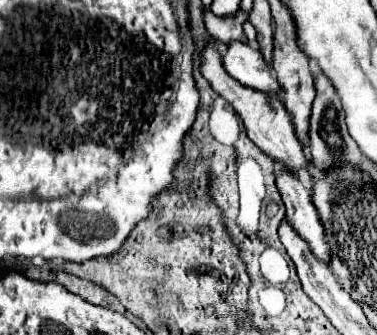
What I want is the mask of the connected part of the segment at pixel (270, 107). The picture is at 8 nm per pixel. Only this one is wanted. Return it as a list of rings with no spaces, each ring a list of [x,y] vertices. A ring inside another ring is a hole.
[[[213,38],[207,40],[207,46],[201,52],[199,72],[211,84],[211,88],[217,90],[217,94],[223,96],[233,106],[233,110],[243,120],[247,136],[263,152],[267,152],[269,156],[275,158],[275,162],[283,164],[287,170],[293,170],[293,172],[297,172],[297,168],[301,168],[301,166],[307,166],[307,158],[305,158],[303,146],[301,146],[301,142],[297,142],[291,118],[289,118],[283,102],[277,96],[271,96],[271,94],[265,94],[265,92],[259,92],[259,90],[251,90],[251,88],[247,88],[247,86],[243,86],[237,80],[231,78],[225,72],[225,68],[221,66],[221,56],[219,56],[219,52],[215,48],[215,40]]]

